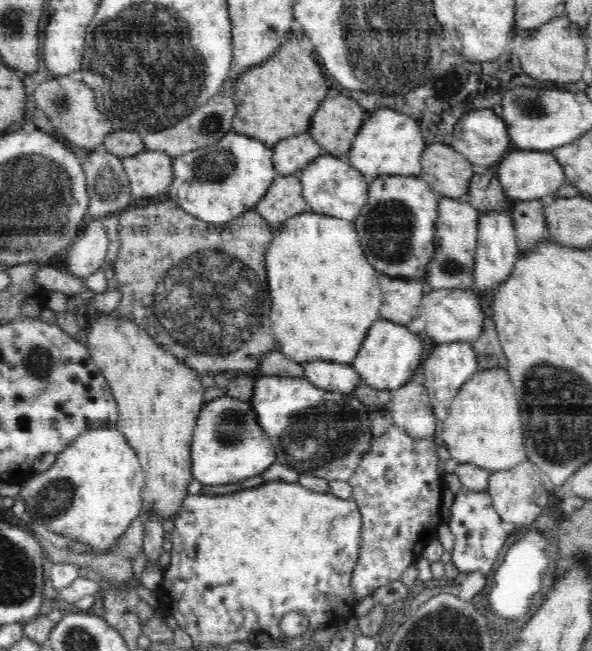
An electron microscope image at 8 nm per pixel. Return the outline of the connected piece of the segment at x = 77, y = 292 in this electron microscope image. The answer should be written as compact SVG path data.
M50 264L42 266L33 276L35 284L44 292L64 293L69 297L84 297L84 290L89 293L86 279L80 279L67 270L52 267Z

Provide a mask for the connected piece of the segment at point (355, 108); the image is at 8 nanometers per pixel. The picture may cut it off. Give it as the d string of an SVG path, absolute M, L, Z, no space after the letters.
M336 93L321 102L310 119L308 131L324 153L347 158L354 137L370 115L351 97Z

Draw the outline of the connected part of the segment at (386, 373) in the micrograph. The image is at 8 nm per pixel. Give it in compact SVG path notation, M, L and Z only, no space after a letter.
M378 319L366 333L362 348L351 362L364 384L385 391L396 390L410 380L422 362L422 340L406 325L395 324L386 319Z

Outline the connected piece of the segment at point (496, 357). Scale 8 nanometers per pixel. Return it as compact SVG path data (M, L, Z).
M485 318L485 324L480 336L467 342L475 350L478 371L491 368L507 368L506 355L502 350L493 320Z

